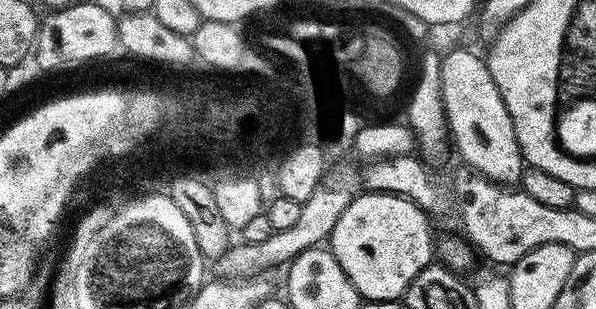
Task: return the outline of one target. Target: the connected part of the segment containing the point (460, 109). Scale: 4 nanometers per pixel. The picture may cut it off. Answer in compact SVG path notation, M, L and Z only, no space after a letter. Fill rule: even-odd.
M455 49L452 53L442 54L440 79L443 84L443 110L447 116L447 127L453 149L463 156L464 166L470 166L475 172L491 181L515 183L524 176L525 162L519 150L517 135L513 131L513 119L509 119L509 111L505 107L505 99L501 99L501 91L497 91L497 83L493 83L493 75L489 71L486 60L467 49Z

